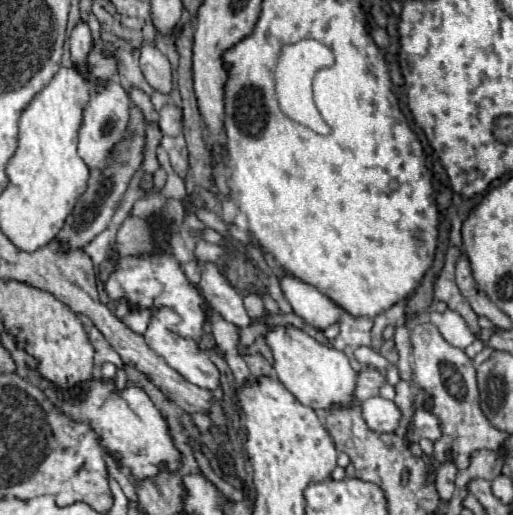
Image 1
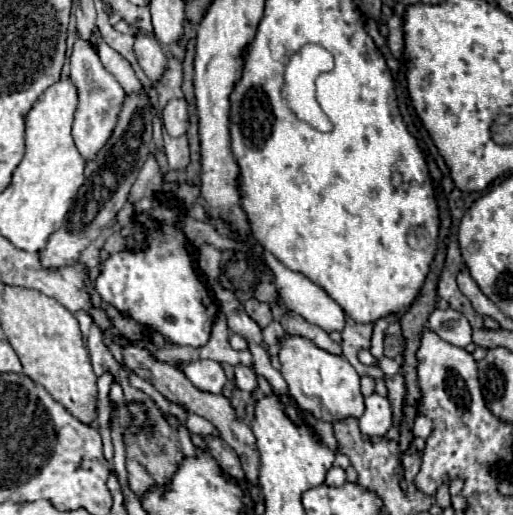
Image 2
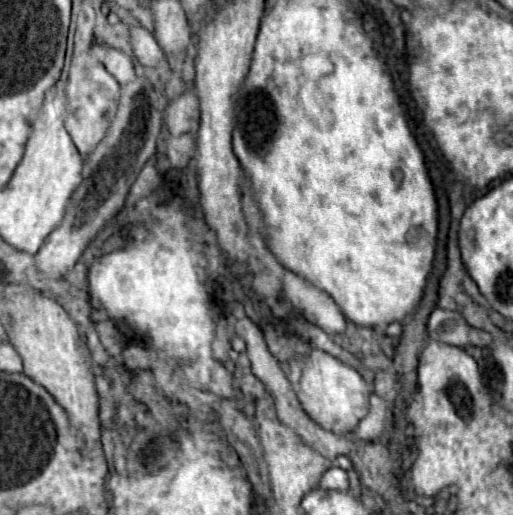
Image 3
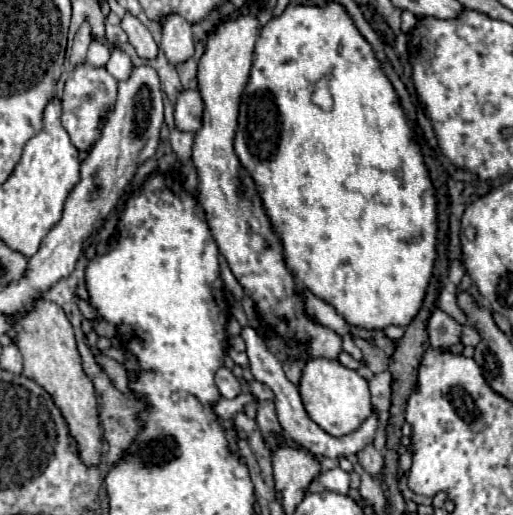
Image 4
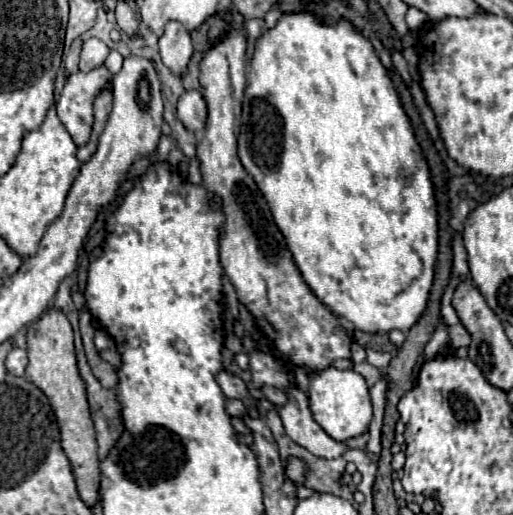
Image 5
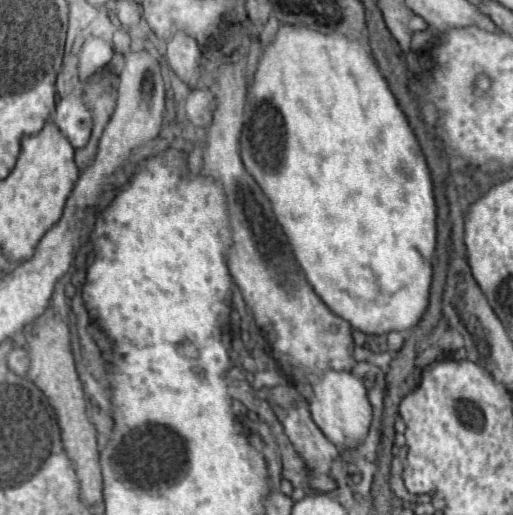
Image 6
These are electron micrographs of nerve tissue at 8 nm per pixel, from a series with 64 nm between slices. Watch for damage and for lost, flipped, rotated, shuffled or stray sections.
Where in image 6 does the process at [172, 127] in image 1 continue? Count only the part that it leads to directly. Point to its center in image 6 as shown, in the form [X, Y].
[203, 104]

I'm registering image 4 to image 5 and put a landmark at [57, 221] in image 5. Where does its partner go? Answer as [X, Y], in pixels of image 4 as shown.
[55, 225]

